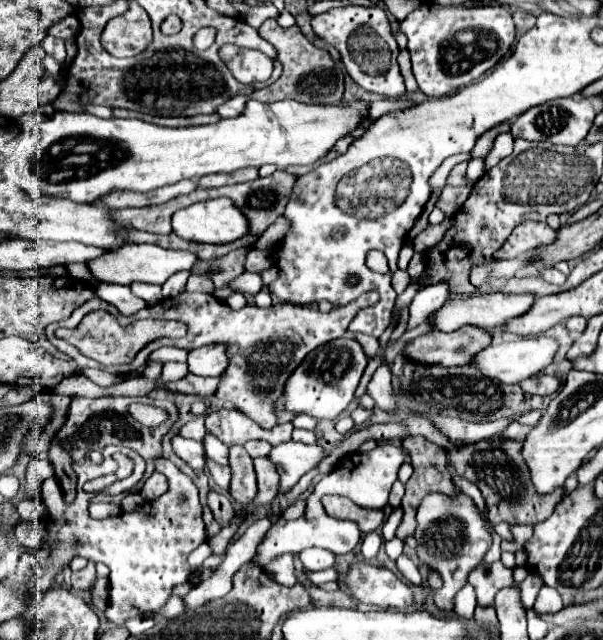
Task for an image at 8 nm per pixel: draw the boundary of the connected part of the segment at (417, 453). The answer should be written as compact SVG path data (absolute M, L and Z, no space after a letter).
M415 435L415 437L405 437L401 441L403 449L407 449L407 455L411 457L411 465L413 465L413 475L411 479L405 483L405 497L403 497L403 519L401 519L401 525L397 527L397 537L401 541L405 541L407 537L413 537L415 535L415 529L417 529L417 521L415 521L415 513L417 513L417 507L421 503L421 499L425 495L431 495L431 493L441 493L441 495L449 495L449 497L455 497L455 493L459 493L459 489L455 487L453 483L453 475L449 473L447 469L447 453L445 449L441 449L439 445L431 443L429 439L425 439L423 435Z

